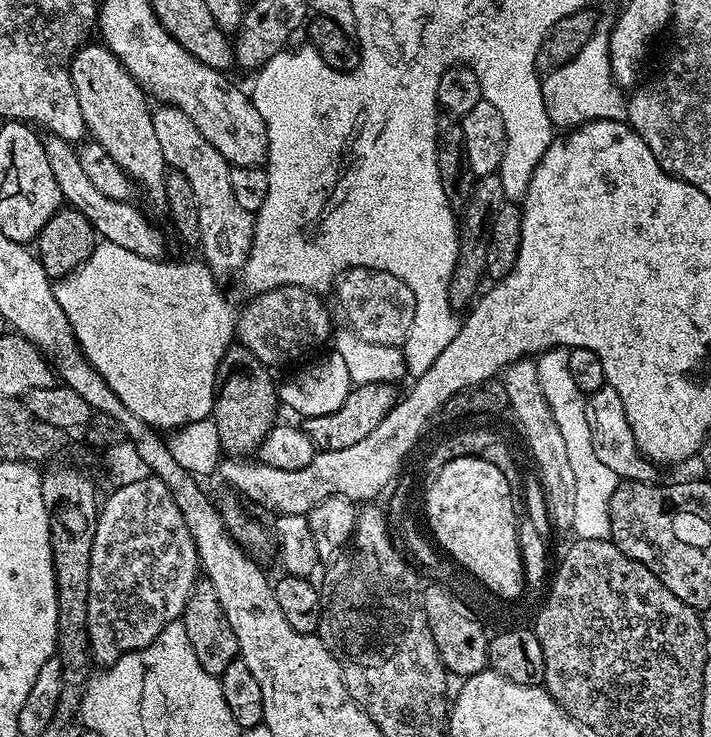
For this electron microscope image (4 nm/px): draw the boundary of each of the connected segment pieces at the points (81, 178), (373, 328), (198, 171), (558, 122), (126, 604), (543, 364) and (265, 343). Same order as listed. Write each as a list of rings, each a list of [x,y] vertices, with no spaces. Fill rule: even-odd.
[[[51,134],[43,137],[44,149],[50,162],[50,170],[54,170],[54,182],[58,182],[58,190],[61,197],[71,207],[76,208],[97,230],[97,233],[104,240],[114,242],[114,246],[123,246],[126,250],[134,250],[142,258],[159,260],[165,255],[164,253],[164,236],[160,233],[160,228],[156,224],[151,224],[138,209],[135,203],[121,202],[114,198],[106,198],[102,190],[94,187],[94,182],[86,178],[86,170],[82,170],[80,165],[80,153],[69,141],[64,140],[61,136]]]
[[[347,268],[336,280],[336,304],[349,329],[366,342],[400,348],[416,324],[418,303],[415,294],[394,274],[375,272],[373,268]]]
[[[160,106],[153,111],[152,121],[154,122],[154,135],[158,138],[158,146],[162,146],[164,163],[169,169],[181,172],[190,180],[191,189],[194,190],[194,198],[198,198],[198,226],[200,227],[199,251],[204,251],[202,255],[203,263],[207,264],[213,272],[223,274],[223,272],[239,273],[248,260],[248,255],[252,252],[252,239],[256,222],[253,213],[242,210],[242,205],[234,198],[234,190],[230,186],[230,165],[227,160],[206,142],[202,130],[194,126],[194,122],[182,110],[171,106]]]
[[[597,27],[590,39],[560,68],[555,68],[541,79],[541,99],[546,105],[549,123],[561,128],[572,128],[589,120],[628,119],[625,93],[612,77],[609,56],[609,29]]]
[[[144,474],[139,478],[129,479],[127,483],[113,487],[111,490],[113,492],[105,500],[103,497],[102,503],[99,505],[96,518],[96,533],[92,539],[92,549],[90,550],[90,566],[88,568],[88,626],[92,630],[96,630],[96,628],[112,628],[113,653],[123,654],[147,650],[153,644],[154,638],[158,638],[158,634],[162,634],[164,628],[175,625],[183,617],[184,607],[196,588],[196,581],[201,579],[202,569],[200,566],[200,555],[196,549],[196,542],[186,526],[183,514],[180,513],[174,494],[168,489],[166,482],[162,482],[157,476]]]
[[[549,348],[535,357],[542,392],[549,402],[550,411],[558,424],[559,433],[567,447],[567,457],[575,477],[574,520],[571,531],[582,540],[607,540],[610,530],[610,498],[614,498],[618,478],[610,466],[599,460],[590,435],[590,422],[586,422],[586,395],[570,374],[569,349]]]
[[[282,286],[253,295],[251,299],[244,309],[239,309],[235,339],[250,349],[269,369],[276,370],[279,364],[295,365],[309,355],[307,352],[311,348],[316,348],[327,340],[329,343],[334,332],[332,320],[328,317],[327,306],[320,301],[323,299],[311,288]]]

